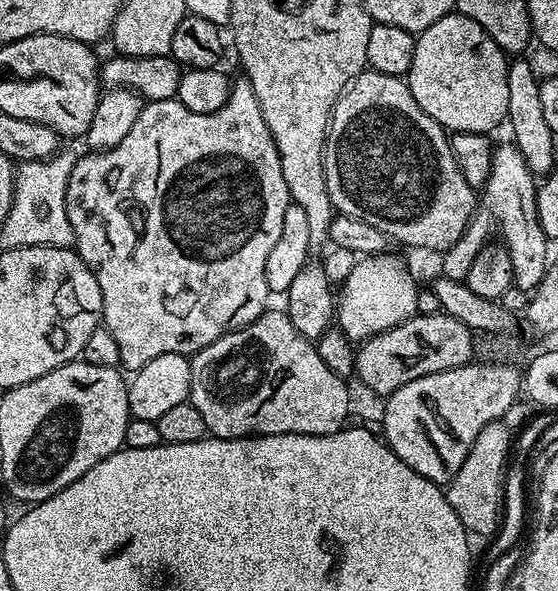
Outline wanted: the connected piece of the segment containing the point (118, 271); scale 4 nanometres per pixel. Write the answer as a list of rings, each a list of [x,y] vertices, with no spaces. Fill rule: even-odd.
[[[235,79],[228,102],[224,102],[224,106],[212,114],[196,114],[176,98],[143,103],[140,118],[136,118],[136,123],[133,124],[132,130],[128,130],[124,142],[120,142],[114,148],[90,150],[85,154],[87,156],[73,161],[72,174],[66,178],[68,190],[64,206],[68,210],[68,220],[72,222],[74,231],[73,247],[94,272],[96,282],[100,282],[102,324],[112,334],[112,338],[116,338],[123,369],[137,370],[148,366],[148,362],[152,362],[152,358],[160,358],[160,354],[191,357],[204,346],[216,342],[216,338],[220,338],[231,329],[242,328],[245,324],[252,323],[267,311],[266,299],[271,299],[272,296],[266,277],[268,254],[272,254],[272,248],[280,239],[280,232],[284,230],[284,212],[288,210],[292,201],[288,182],[284,180],[284,170],[280,164],[276,142],[264,122],[256,90],[252,90],[249,80]]]

